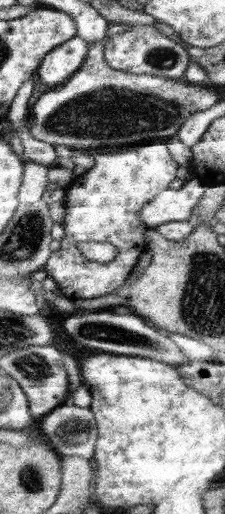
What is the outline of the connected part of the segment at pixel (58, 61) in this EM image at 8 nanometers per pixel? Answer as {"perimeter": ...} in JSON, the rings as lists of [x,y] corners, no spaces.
{"perimeter":[[[77,35],[62,46],[56,47],[39,67],[38,79],[43,79],[48,89],[55,90],[73,78],[85,64],[90,45]]]}

